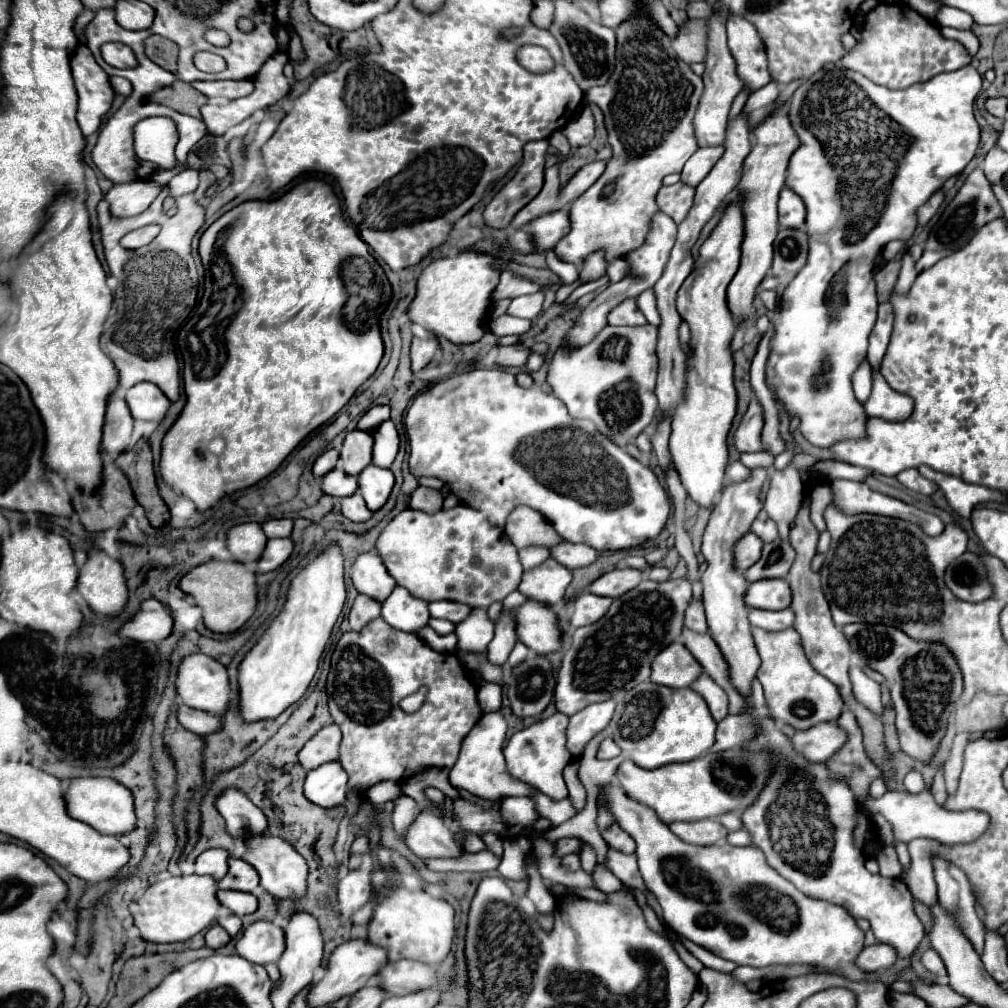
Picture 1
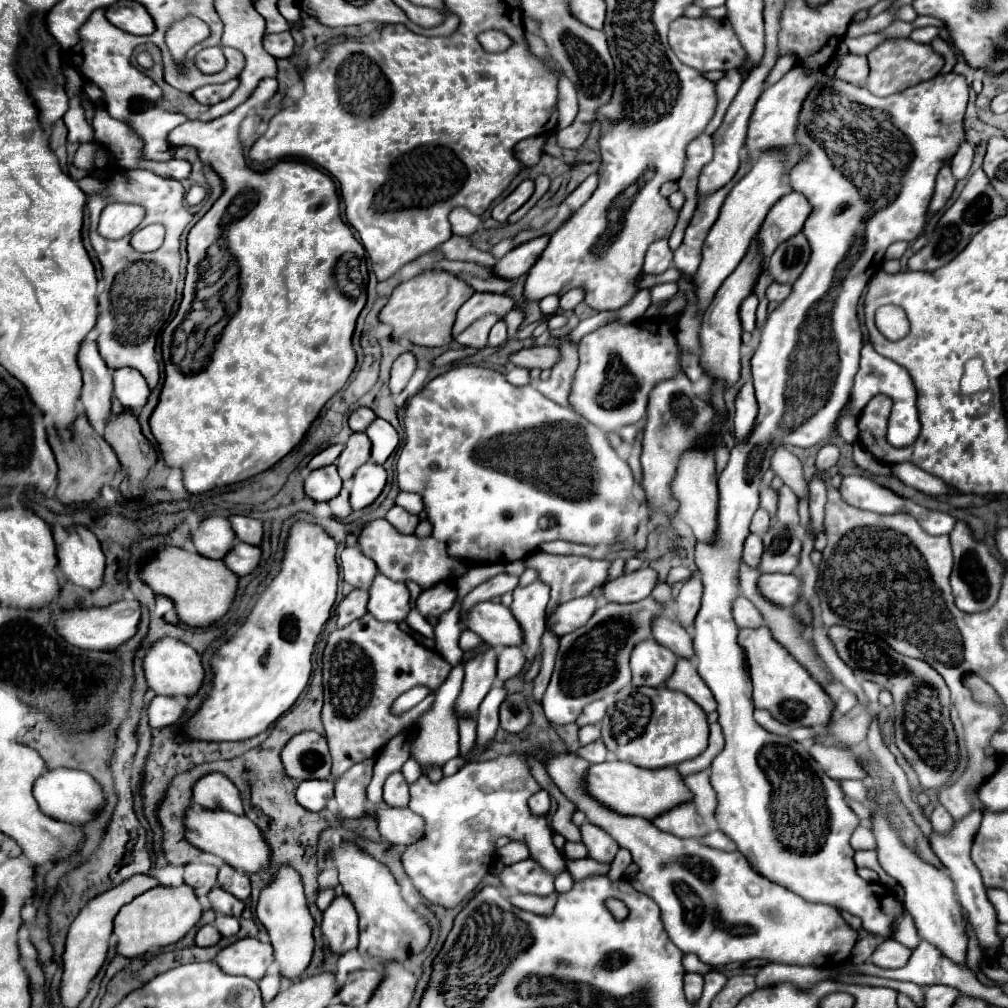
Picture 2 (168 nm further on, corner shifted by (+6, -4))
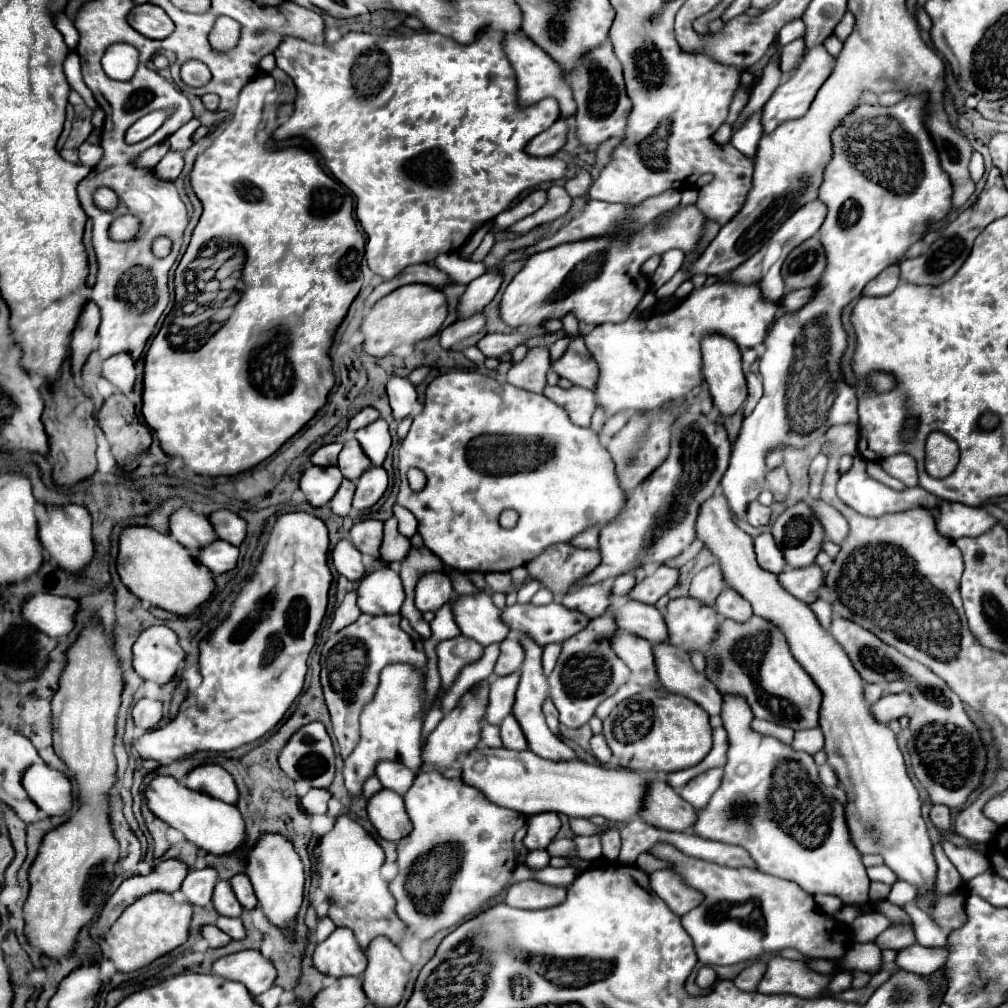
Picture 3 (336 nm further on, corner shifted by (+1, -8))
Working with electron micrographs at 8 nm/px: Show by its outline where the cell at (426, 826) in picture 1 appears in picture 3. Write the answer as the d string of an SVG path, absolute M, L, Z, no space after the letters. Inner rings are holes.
M381 790L379 794L375 794L369 800L367 812L369 812L369 820L377 828L379 836L385 840L397 842L413 830L413 824L405 810L403 798L389 790Z

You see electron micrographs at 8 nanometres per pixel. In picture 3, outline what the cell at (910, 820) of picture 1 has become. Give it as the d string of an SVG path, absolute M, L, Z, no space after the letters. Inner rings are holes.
M829 764L821 766L819 768L819 774L821 774L821 780L825 782L827 788L839 788L839 778L837 778L837 774L833 772L833 768Z

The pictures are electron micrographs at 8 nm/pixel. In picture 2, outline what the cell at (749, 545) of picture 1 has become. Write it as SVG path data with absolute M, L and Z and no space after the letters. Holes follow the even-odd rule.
M750 534L744 542L744 552L742 552L742 560L756 568L760 564L760 558L762 558L762 552L764 552L764 544L762 544L762 538L756 536L756 534Z

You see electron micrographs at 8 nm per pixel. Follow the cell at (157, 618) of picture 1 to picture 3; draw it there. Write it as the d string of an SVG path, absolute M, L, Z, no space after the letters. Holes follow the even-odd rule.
M35 594L23 604L23 616L51 638L67 640L75 628L79 602L51 594Z

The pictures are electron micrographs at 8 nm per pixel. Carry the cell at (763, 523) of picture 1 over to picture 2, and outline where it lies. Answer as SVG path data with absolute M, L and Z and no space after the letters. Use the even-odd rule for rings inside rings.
M758 508L758 510L756 510L756 514L754 514L754 518L752 518L750 532L754 532L754 534L760 534L760 536L762 536L768 528L770 528L768 512L766 512L766 510L762 510L762 508Z

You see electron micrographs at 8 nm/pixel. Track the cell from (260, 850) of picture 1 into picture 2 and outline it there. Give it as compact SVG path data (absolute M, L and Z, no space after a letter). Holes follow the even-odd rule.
M190 806L184 812L184 826L186 826L186 840L200 848L202 852L214 854L222 858L228 866L242 870L242 872L260 872L270 864L270 850L266 840L262 838L258 826L248 820L246 816L236 816L228 810L204 810Z

